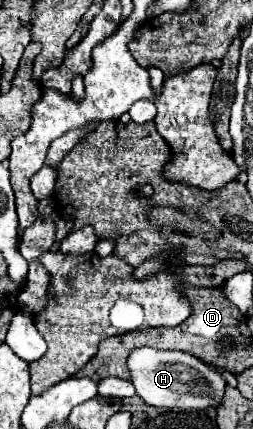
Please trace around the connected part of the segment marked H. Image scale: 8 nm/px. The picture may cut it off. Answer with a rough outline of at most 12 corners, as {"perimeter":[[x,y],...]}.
{"perimeter":[[134,348],[136,394],[166,410],[206,410],[226,382],[188,352]]}

